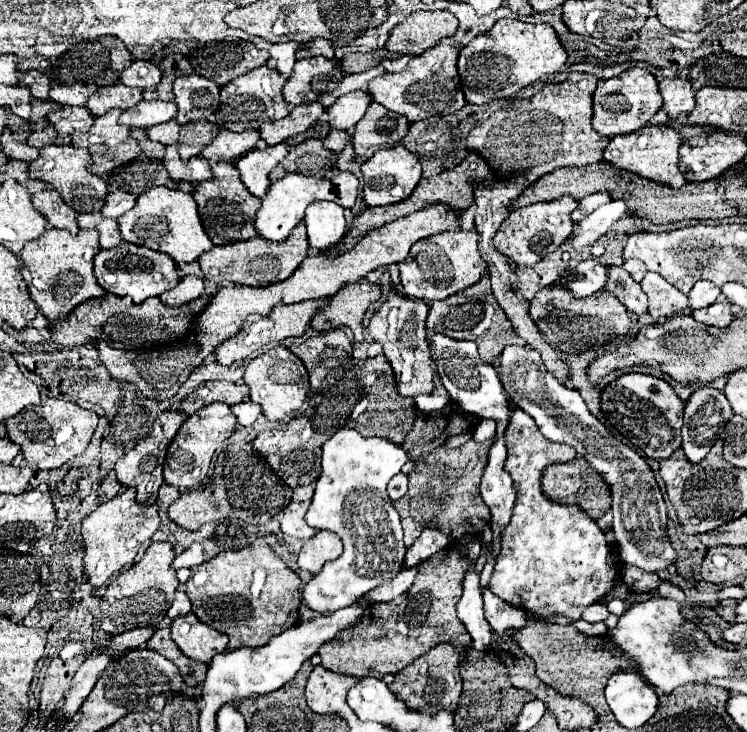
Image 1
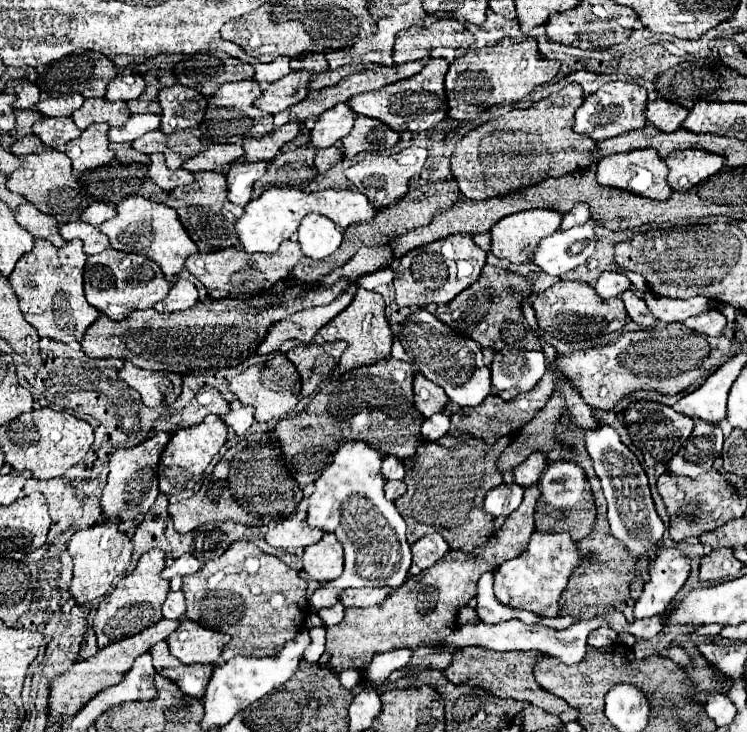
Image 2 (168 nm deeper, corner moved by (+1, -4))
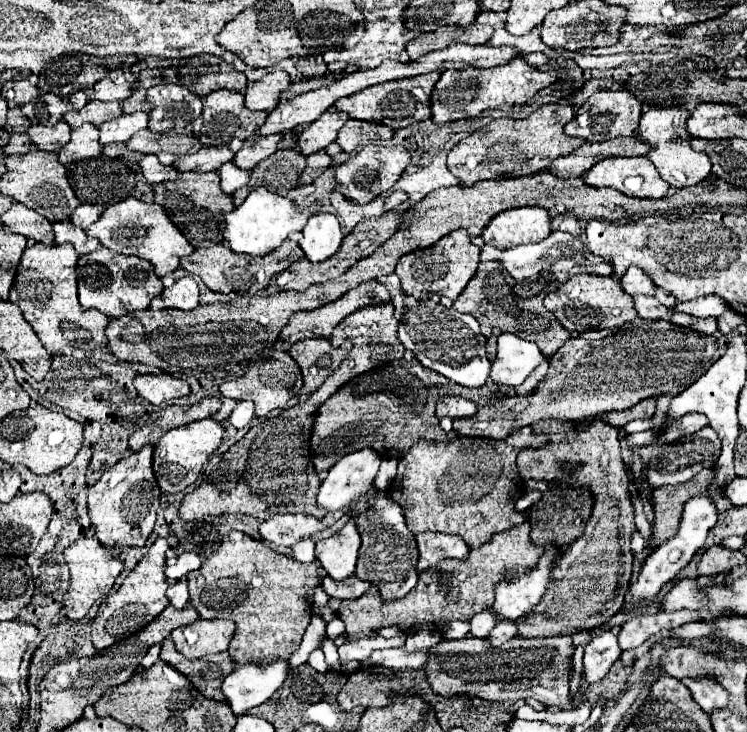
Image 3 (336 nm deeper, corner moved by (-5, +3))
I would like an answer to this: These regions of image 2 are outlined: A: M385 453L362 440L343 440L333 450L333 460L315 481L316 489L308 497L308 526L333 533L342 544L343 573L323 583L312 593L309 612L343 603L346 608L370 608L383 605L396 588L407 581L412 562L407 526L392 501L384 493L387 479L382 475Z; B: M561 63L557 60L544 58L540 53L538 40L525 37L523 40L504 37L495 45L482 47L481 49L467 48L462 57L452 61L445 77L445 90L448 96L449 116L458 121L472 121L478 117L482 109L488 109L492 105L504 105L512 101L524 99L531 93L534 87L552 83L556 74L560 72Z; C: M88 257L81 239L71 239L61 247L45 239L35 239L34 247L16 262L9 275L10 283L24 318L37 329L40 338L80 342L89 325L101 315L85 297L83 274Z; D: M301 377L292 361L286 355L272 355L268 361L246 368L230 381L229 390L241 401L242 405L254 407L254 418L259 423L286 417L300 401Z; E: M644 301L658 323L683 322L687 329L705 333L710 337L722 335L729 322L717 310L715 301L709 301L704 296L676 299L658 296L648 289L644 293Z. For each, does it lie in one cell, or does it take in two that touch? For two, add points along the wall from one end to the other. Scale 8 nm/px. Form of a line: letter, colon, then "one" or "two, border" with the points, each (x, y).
A: two, border (394, 590), (386, 585), (351, 587), (347, 588), (339, 596), (340, 600)
B: one
C: one
D: one
E: two, border (716, 309), (709, 308), (703, 310), (689, 316), (683, 322)

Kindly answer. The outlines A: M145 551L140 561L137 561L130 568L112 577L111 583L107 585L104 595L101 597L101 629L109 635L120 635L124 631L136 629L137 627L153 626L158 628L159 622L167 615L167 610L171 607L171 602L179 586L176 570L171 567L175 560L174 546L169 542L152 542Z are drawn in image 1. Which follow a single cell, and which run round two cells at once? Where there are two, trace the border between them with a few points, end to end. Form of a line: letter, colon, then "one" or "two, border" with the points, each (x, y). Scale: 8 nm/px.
A: one

